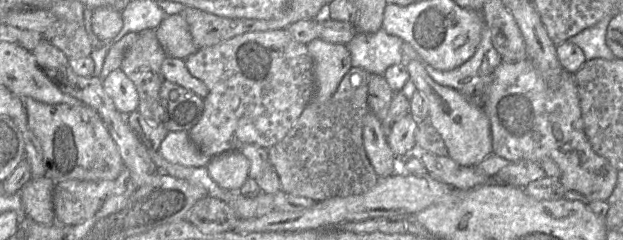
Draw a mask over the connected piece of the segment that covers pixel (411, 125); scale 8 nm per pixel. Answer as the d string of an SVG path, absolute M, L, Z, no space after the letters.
M410 113L391 123L387 143L398 160L415 153L415 136L419 124Z

